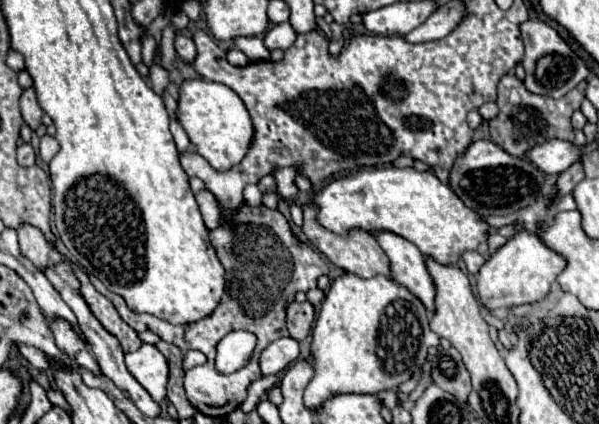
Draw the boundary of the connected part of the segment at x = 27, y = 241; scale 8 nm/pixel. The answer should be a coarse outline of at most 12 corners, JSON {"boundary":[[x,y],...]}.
{"boundary":[[20,227],[22,257],[40,271],[64,261],[36,227]]}

